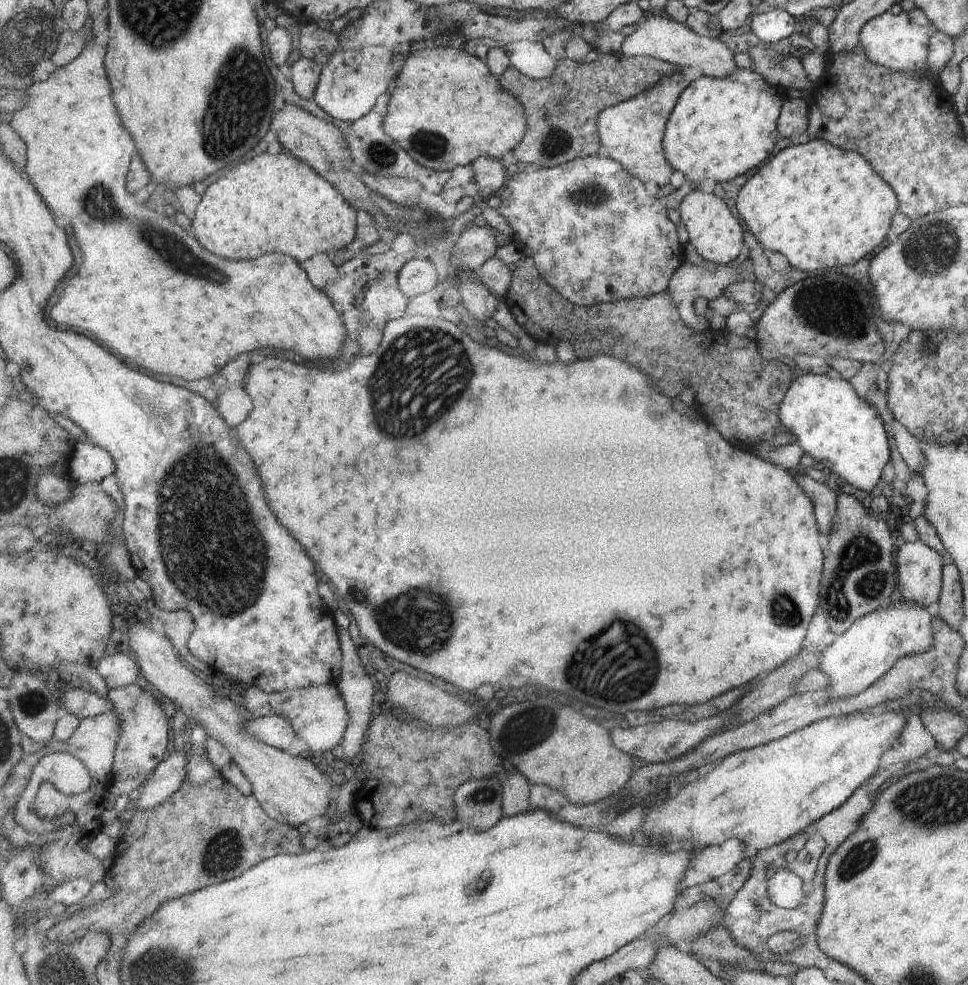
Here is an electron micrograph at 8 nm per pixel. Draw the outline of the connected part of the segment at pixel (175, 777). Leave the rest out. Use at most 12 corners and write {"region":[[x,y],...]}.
{"region":[[183,752],[166,757],[134,796],[153,810],[187,778]]}

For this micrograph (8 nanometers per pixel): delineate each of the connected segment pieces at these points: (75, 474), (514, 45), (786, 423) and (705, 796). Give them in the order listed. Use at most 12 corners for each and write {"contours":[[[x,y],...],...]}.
{"contours":[[[76,442],[69,467],[74,484],[101,482],[115,472],[105,448]],[[539,41],[506,43],[512,65],[534,79],[551,78],[559,61]],[[795,373],[777,422],[868,492],[888,428],[849,381]],[[907,715],[829,716],[653,799],[645,838],[779,844],[876,774]]]}

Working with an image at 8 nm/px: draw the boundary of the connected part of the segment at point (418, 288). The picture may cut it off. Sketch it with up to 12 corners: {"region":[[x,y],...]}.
{"region":[[411,259],[401,269],[408,296],[431,292],[439,283],[435,265]]}

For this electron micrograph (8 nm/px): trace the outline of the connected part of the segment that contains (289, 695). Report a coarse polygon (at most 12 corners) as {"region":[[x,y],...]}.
{"region":[[338,686],[240,689],[254,718],[283,716],[315,752],[347,732]]}

